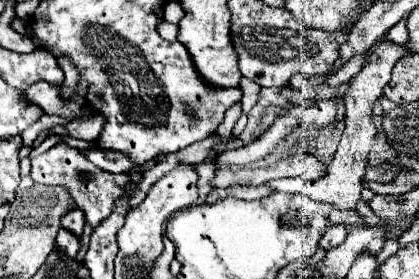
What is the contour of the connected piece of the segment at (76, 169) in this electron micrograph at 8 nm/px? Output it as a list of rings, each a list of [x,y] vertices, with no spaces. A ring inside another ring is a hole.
[[[56,144],[48,152],[32,158],[32,172],[34,182],[40,184],[60,184],[68,188],[72,198],[76,200],[78,208],[86,214],[86,222],[90,222],[92,228],[96,228],[104,218],[110,216],[114,208],[114,200],[124,194],[130,186],[130,178],[126,174],[112,174],[104,172],[102,168],[96,168],[96,164],[88,164],[88,158],[80,154],[76,148],[70,148],[68,144]]]

